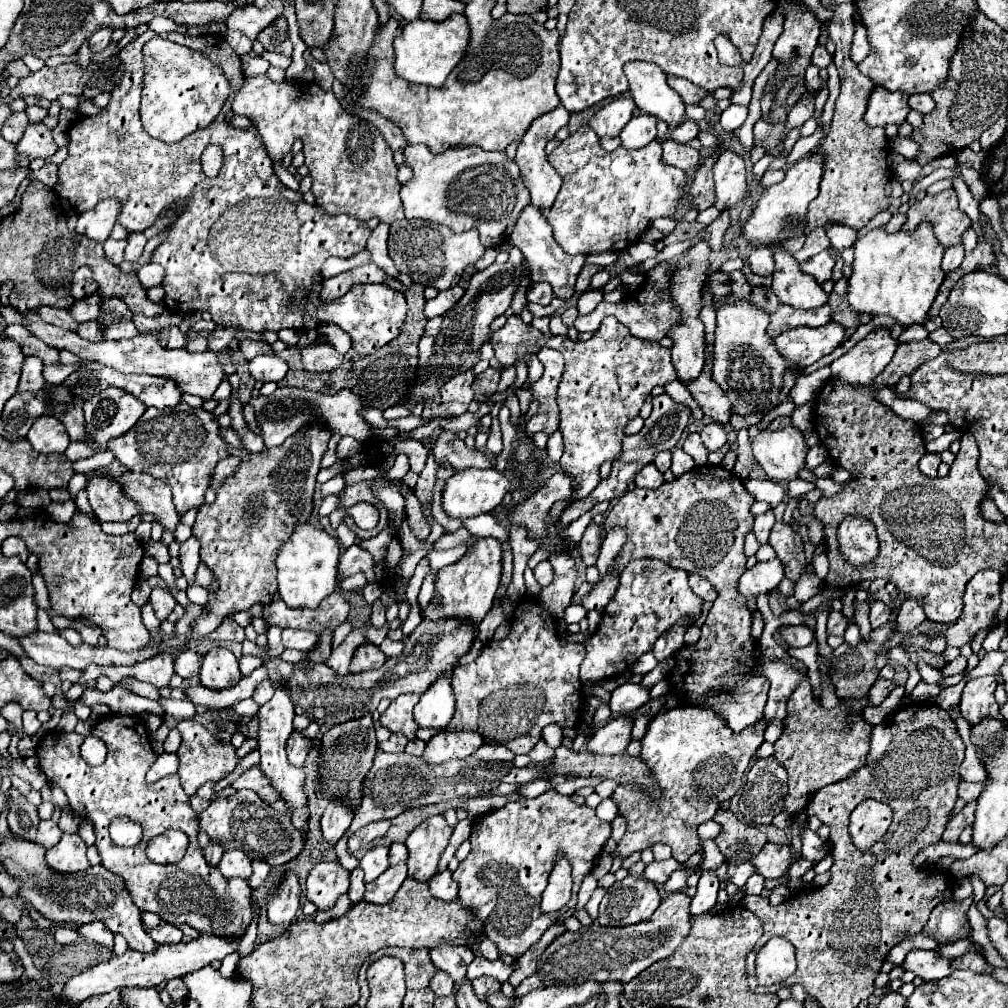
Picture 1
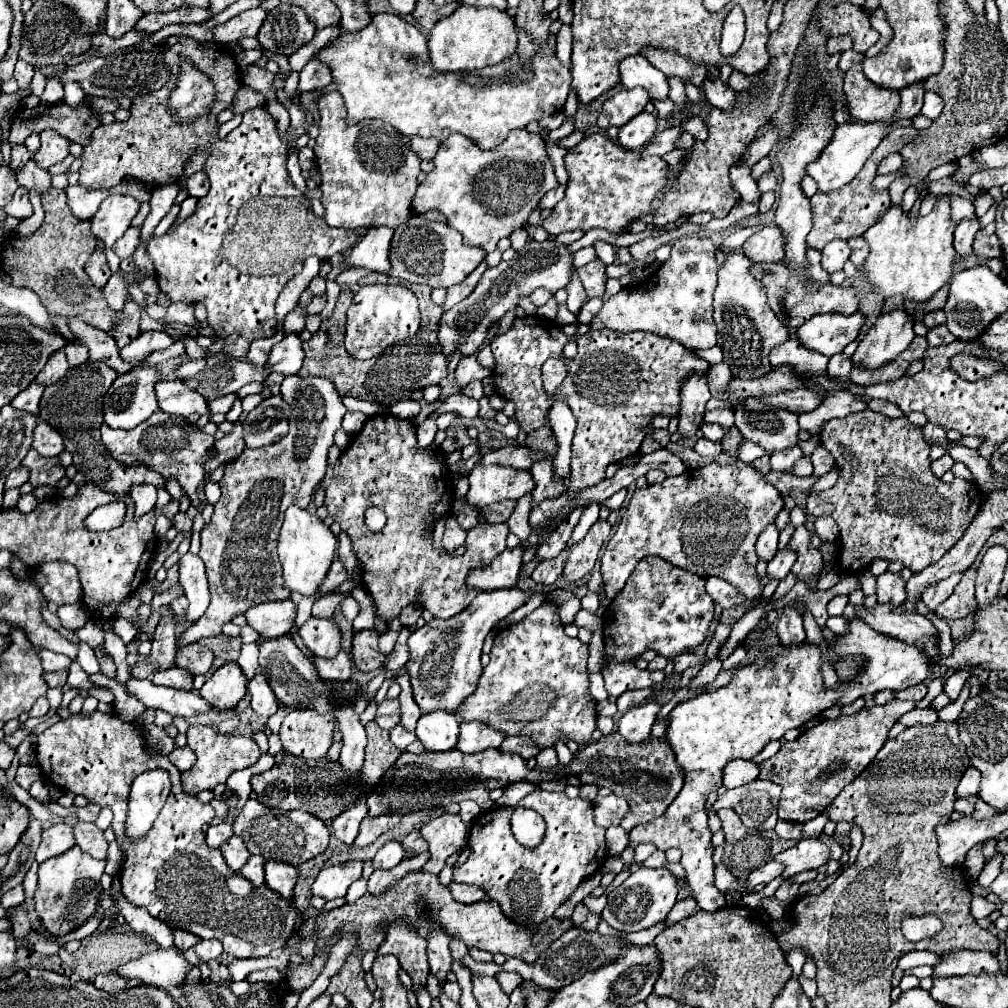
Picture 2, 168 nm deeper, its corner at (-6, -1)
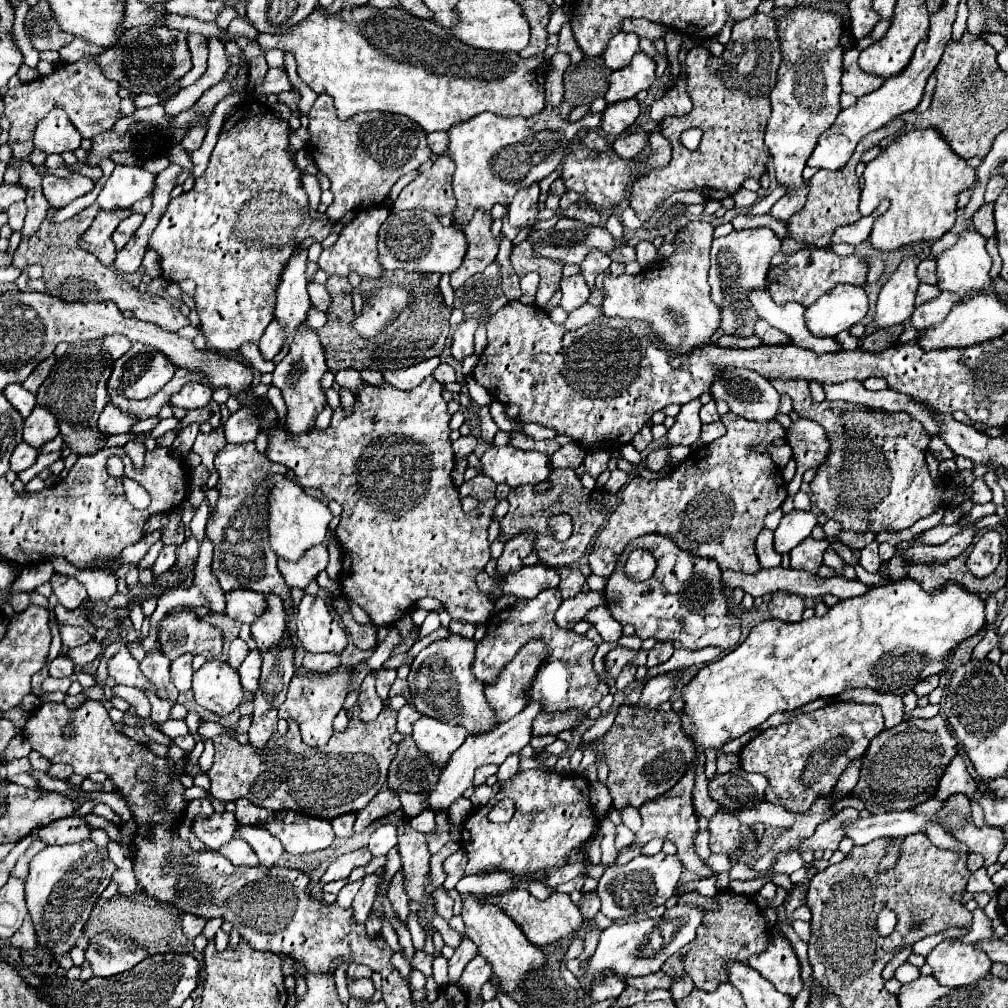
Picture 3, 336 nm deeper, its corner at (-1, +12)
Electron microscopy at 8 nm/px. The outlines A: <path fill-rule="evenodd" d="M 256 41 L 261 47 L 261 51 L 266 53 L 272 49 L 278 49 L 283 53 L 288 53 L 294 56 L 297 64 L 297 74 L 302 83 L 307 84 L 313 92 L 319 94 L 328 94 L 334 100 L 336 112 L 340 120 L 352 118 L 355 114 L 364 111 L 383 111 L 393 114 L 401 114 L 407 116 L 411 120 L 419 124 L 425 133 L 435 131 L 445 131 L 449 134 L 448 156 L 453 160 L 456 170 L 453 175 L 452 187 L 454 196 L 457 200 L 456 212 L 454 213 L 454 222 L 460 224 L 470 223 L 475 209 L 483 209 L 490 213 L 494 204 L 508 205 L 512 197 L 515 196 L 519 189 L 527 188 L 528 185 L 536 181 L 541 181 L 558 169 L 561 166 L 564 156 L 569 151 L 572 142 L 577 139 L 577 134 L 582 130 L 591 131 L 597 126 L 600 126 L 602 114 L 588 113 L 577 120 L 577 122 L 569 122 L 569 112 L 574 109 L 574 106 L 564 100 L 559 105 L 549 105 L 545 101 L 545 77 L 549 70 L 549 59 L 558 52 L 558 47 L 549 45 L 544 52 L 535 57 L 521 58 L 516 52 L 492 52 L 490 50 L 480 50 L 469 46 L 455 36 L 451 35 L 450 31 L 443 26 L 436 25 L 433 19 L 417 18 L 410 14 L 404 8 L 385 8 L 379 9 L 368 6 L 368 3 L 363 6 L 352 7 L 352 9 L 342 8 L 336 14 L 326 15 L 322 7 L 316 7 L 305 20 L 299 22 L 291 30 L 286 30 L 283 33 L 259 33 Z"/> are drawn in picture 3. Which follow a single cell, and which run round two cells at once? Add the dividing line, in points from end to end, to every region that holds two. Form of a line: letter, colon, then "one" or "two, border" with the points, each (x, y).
A: two, border (546, 104), (529, 117), (505, 117), (482, 111), (447, 131)

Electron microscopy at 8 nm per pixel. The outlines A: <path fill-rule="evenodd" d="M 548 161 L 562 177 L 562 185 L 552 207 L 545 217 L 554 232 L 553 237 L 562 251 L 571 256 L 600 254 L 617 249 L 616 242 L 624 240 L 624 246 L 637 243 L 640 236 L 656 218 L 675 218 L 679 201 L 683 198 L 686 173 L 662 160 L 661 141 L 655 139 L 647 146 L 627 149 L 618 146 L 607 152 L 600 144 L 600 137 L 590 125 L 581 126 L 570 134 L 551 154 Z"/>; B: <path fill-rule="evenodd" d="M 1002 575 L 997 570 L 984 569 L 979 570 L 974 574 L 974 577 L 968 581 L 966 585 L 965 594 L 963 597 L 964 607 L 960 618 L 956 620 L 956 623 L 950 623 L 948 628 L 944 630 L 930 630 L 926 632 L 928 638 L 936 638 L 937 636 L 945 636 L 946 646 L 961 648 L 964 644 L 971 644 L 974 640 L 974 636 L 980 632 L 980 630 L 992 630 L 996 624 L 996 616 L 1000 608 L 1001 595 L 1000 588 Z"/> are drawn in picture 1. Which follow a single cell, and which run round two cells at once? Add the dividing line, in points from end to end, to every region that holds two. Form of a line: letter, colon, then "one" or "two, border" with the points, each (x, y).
A: one
B: one

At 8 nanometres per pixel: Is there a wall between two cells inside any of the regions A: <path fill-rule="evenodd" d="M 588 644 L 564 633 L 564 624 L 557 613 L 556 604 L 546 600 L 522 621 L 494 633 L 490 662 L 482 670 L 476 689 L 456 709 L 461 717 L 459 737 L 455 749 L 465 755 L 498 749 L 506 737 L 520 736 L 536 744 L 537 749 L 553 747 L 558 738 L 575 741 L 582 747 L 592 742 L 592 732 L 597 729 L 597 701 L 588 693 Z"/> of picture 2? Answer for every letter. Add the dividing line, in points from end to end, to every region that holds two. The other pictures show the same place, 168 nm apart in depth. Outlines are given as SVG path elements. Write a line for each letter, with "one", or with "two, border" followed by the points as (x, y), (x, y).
A: two, border (463, 722), (478, 720), (499, 731), (505, 737)

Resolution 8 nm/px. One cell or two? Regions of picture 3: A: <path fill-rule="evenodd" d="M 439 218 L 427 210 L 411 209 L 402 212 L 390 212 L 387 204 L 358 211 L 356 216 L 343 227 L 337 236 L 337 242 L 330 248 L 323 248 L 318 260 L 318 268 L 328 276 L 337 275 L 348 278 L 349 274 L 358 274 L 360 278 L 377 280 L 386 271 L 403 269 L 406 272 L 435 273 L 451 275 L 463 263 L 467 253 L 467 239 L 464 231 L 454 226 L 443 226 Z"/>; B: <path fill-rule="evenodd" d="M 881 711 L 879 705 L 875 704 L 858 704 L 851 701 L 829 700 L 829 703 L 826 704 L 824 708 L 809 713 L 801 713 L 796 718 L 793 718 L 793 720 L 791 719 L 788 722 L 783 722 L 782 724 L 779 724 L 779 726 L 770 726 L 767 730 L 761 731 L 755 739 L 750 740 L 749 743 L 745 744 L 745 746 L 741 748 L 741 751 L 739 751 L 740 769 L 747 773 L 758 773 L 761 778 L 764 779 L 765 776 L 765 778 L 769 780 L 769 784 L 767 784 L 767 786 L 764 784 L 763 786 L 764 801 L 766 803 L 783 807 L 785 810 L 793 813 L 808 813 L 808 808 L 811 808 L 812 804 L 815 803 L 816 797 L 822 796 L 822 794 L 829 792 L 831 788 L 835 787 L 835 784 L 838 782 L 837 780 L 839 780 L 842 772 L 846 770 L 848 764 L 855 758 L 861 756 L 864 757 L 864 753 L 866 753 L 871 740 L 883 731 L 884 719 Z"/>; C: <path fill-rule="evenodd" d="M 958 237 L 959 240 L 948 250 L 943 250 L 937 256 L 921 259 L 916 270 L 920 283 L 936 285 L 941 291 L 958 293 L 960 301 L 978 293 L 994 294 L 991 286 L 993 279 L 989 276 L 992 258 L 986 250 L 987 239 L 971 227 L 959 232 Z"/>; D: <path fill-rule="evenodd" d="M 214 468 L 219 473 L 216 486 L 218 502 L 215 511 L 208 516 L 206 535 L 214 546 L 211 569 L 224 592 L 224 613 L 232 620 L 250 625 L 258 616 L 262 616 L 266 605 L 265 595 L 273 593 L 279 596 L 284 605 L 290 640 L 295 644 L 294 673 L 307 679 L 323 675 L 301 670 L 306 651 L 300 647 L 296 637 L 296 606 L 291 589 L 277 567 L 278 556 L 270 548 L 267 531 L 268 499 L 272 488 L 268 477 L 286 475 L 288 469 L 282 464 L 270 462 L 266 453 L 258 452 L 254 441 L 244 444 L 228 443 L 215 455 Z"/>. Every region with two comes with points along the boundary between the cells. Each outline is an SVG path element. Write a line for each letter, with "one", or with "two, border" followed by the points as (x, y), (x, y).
A: two, border (390, 212), (380, 225), (377, 235), (378, 259), (385, 271)
B: one
C: two, border (934, 257), (935, 271), (936, 285)
D: two, border (224, 593), (236, 587), (244, 587), (259, 591), (264, 595)

